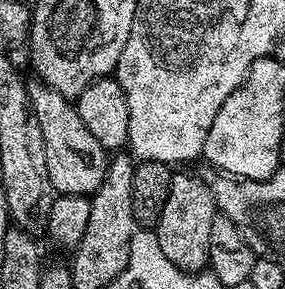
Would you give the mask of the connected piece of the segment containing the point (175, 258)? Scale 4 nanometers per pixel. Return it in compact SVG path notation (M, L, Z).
M178 171L169 187L167 206L155 225L163 254L179 270L198 273L208 269L211 250L211 222L219 215L208 183L197 176Z

